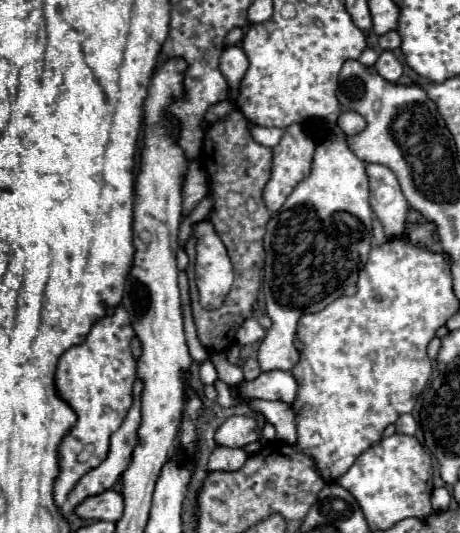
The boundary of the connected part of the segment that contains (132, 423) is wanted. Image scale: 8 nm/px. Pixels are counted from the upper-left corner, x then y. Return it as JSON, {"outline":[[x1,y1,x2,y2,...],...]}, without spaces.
{"outline":[[136,378,134,390,132,390,132,396,134,396,132,408,130,408,128,416,126,416,126,420,122,422,122,426,112,434,112,440,110,440,110,454,106,456,106,460,104,460,98,468,90,470,90,474,86,474,86,478,82,478,82,482,78,482,78,486,74,486,74,490,68,495,68,501,72,506,77,506,84,498,88,498,88,496,96,496,96,494,102,494,104,490,110,490,110,488,120,480,122,472,130,466,132,450,134,450,136,444,138,444,138,426,140,426,140,420,142,420,142,418,140,418,140,394,142,394,142,386,144,386,142,380]]}

